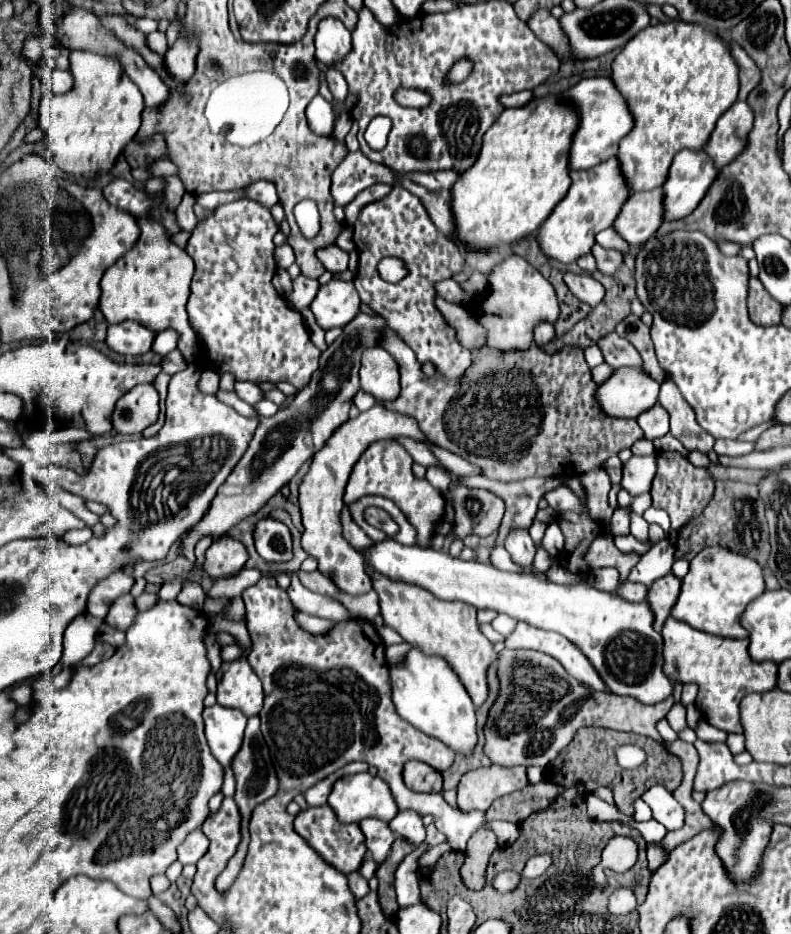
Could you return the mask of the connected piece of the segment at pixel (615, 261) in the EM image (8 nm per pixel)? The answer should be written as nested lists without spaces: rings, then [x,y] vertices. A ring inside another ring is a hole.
[[[601,245],[593,247],[593,255],[597,259],[597,269],[603,275],[613,275],[623,265],[623,253],[617,249],[603,249]]]

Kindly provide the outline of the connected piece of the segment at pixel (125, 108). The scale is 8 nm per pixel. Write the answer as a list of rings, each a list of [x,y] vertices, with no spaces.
[[[73,49],[69,53],[69,71],[73,75],[73,87],[67,93],[45,93],[41,101],[41,129],[47,135],[51,155],[55,157],[57,165],[73,179],[91,179],[111,169],[119,153],[129,145],[141,125],[141,111],[143,111],[143,97],[131,79],[125,75],[123,65],[117,57],[101,55],[95,51],[81,51]]]

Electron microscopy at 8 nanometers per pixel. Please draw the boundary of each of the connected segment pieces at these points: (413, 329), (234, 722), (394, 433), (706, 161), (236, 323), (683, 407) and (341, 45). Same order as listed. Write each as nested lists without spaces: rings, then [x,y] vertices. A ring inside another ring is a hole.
[[[395,185],[387,197],[367,203],[359,211],[355,221],[355,245],[359,251],[359,271],[353,283],[361,301],[387,319],[387,325],[413,349],[419,363],[431,361],[437,373],[445,379],[459,379],[471,365],[471,353],[457,343],[455,329],[445,323],[443,315],[433,305],[433,283],[449,279],[465,265],[465,259],[459,255],[455,243],[439,233],[415,195]],[[383,257],[397,257],[405,263],[407,277],[397,285],[391,285],[379,277],[377,263]]]
[[[221,705],[207,707],[203,711],[205,721],[205,737],[209,743],[209,749],[213,757],[221,765],[229,765],[235,757],[235,751],[239,751],[243,741],[243,721],[247,723],[247,717],[239,709],[229,709]]]
[[[375,405],[371,411],[361,413],[357,419],[349,419],[347,423],[343,423],[325,443],[325,447],[321,447],[321,451],[315,453],[313,463],[309,473],[305,475],[301,487],[299,487],[299,505],[301,505],[301,517],[303,517],[303,537],[301,537],[301,545],[303,549],[317,557],[319,561],[319,571],[327,577],[331,577],[331,581],[345,593],[351,595],[361,595],[361,593],[369,593],[369,589],[373,587],[371,577],[365,573],[363,569],[363,557],[359,555],[359,551],[355,551],[343,537],[341,537],[341,525],[339,525],[339,513],[343,509],[343,491],[349,479],[349,473],[353,469],[353,465],[357,463],[357,459],[361,457],[361,453],[379,439],[393,439],[393,437],[411,437],[415,441],[425,441],[425,435],[421,435],[421,431],[417,429],[417,423],[413,419],[407,419],[405,415],[393,413],[383,409],[381,405]]]
[[[681,151],[675,155],[669,169],[669,177],[663,183],[663,219],[687,217],[703,199],[707,187],[715,181],[717,169],[713,161],[703,153]]]
[[[241,197],[231,203],[219,205],[207,219],[199,221],[191,231],[185,251],[195,261],[195,275],[191,283],[191,297],[187,303],[189,323],[201,341],[203,351],[203,369],[217,373],[219,377],[231,373],[235,381],[251,381],[251,383],[279,383],[287,381],[297,385],[297,389],[307,387],[311,375],[319,367],[321,351],[311,343],[309,333],[305,329],[303,317],[295,311],[287,299],[283,299],[271,279],[277,271],[275,263],[275,243],[273,237],[279,231],[277,221],[271,215],[271,209],[263,207],[259,201]]]
[[[665,379],[665,383],[661,385],[659,403],[671,415],[671,435],[677,437],[685,445],[685,449],[701,451],[705,455],[713,449],[715,439],[699,427],[699,423],[695,421],[695,411],[679,395],[679,389],[671,379]]]
[[[325,17],[317,25],[315,35],[315,57],[325,63],[337,63],[351,49],[349,29],[335,17]]]

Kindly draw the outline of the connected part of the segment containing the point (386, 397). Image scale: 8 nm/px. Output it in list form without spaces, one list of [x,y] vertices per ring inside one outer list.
[[[373,347],[363,353],[359,377],[361,389],[377,401],[393,401],[399,397],[399,367],[383,347]]]

